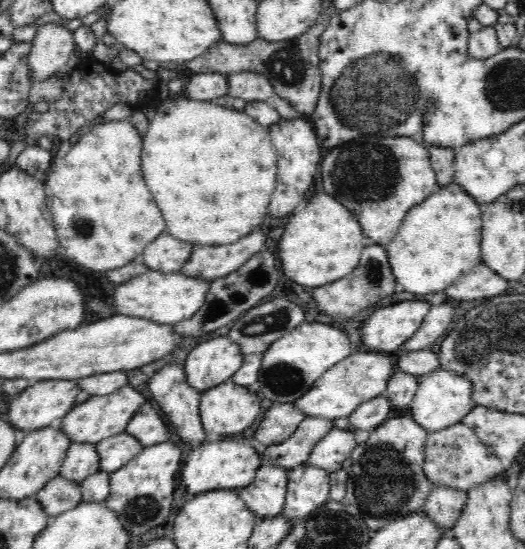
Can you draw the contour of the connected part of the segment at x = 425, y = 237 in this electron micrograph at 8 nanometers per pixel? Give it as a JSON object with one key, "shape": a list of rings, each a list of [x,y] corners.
{"shape":[[[455,182],[430,194],[422,204],[414,206],[402,221],[400,232],[387,246],[392,272],[398,284],[412,294],[430,294],[448,288],[466,270],[480,265],[482,212],[480,205]]]}

